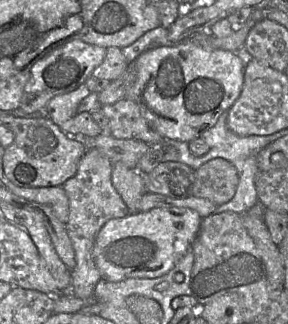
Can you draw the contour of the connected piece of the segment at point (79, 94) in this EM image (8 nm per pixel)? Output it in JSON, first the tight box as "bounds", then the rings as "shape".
{"bounds":[44,83,102,127],"shape":[[[83,83],[69,93],[53,97],[45,107],[44,113],[56,125],[62,127],[76,114],[101,109],[102,106],[98,93],[91,92]]]}

